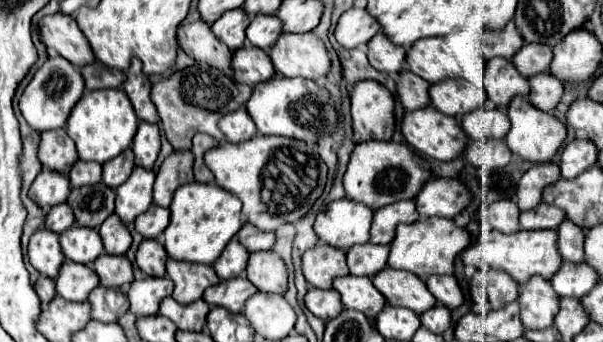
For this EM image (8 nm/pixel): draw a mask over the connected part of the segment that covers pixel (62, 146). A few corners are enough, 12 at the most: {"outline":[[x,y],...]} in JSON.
{"outline":[[61,129],[41,133],[39,161],[65,173],[77,161],[75,143]]}

